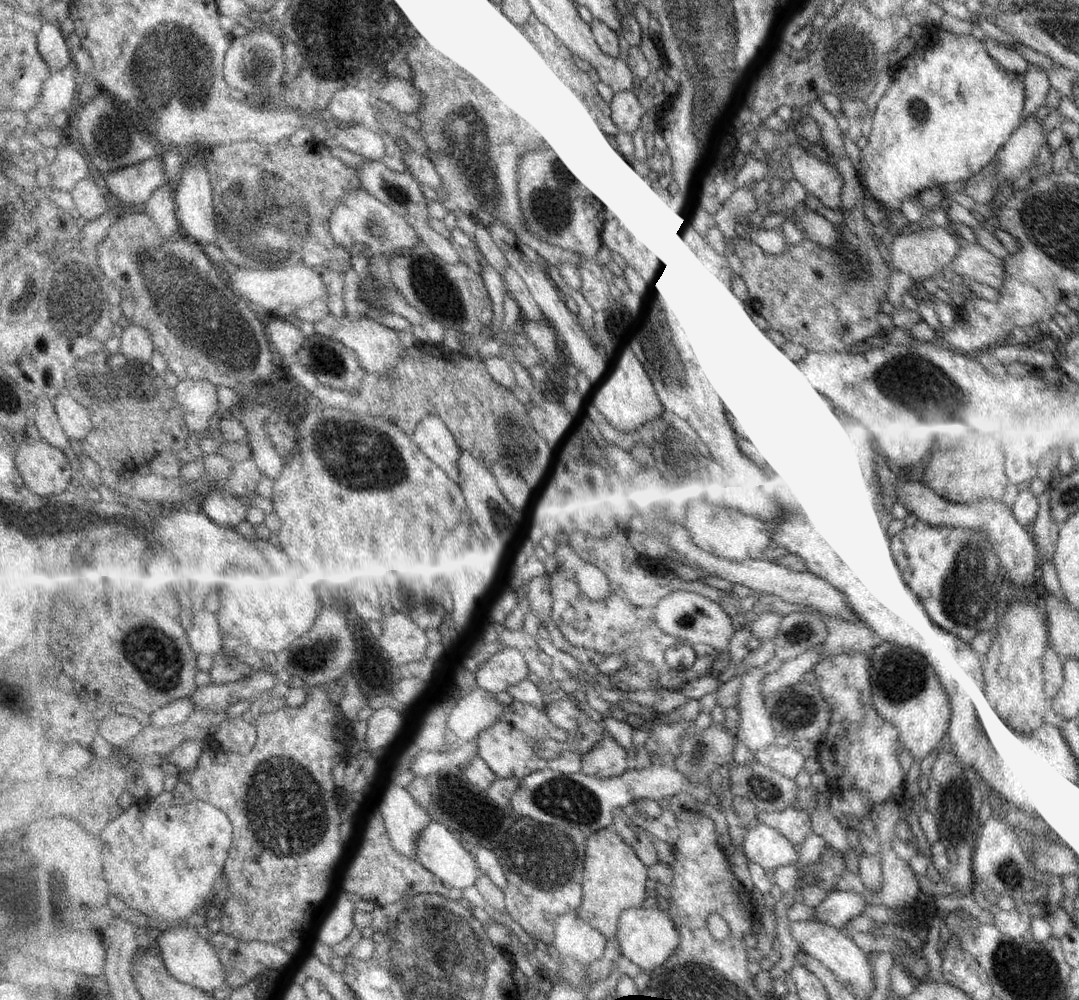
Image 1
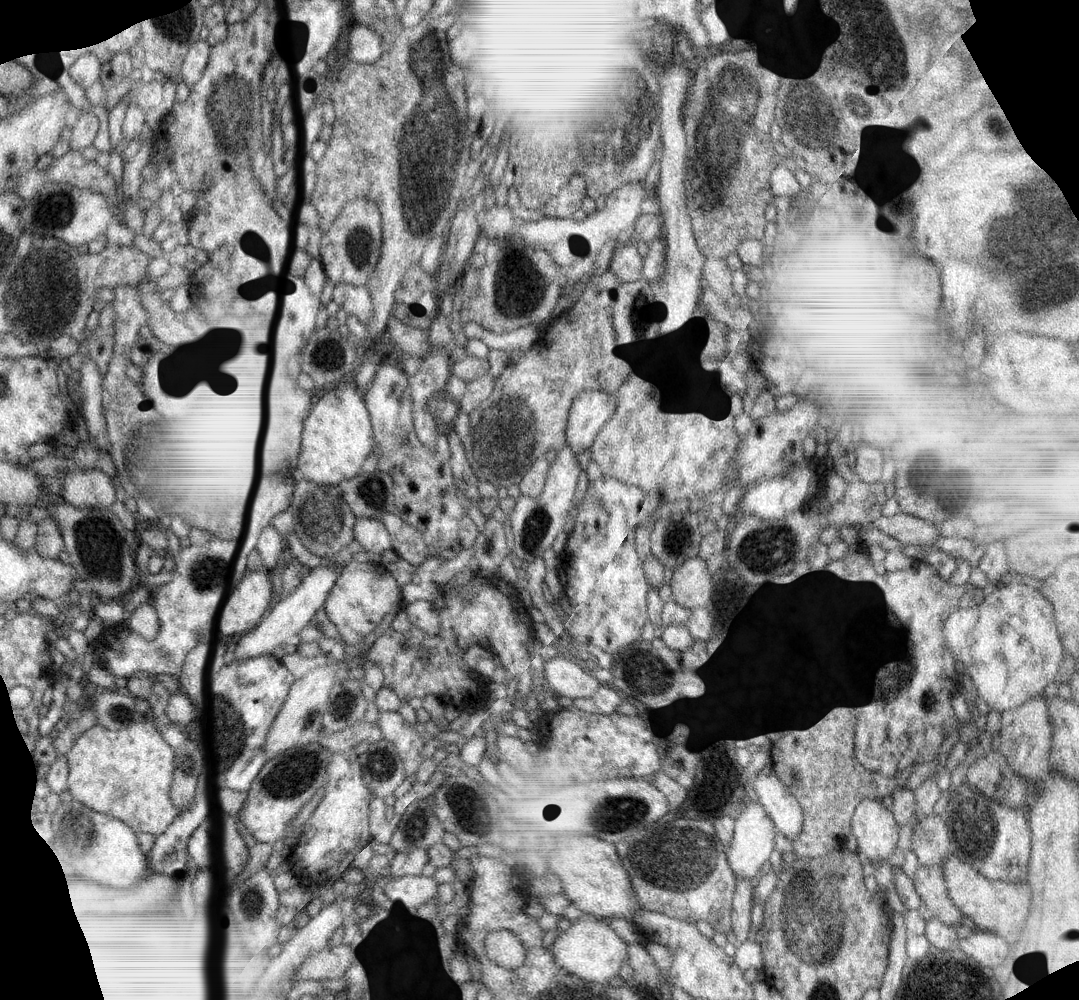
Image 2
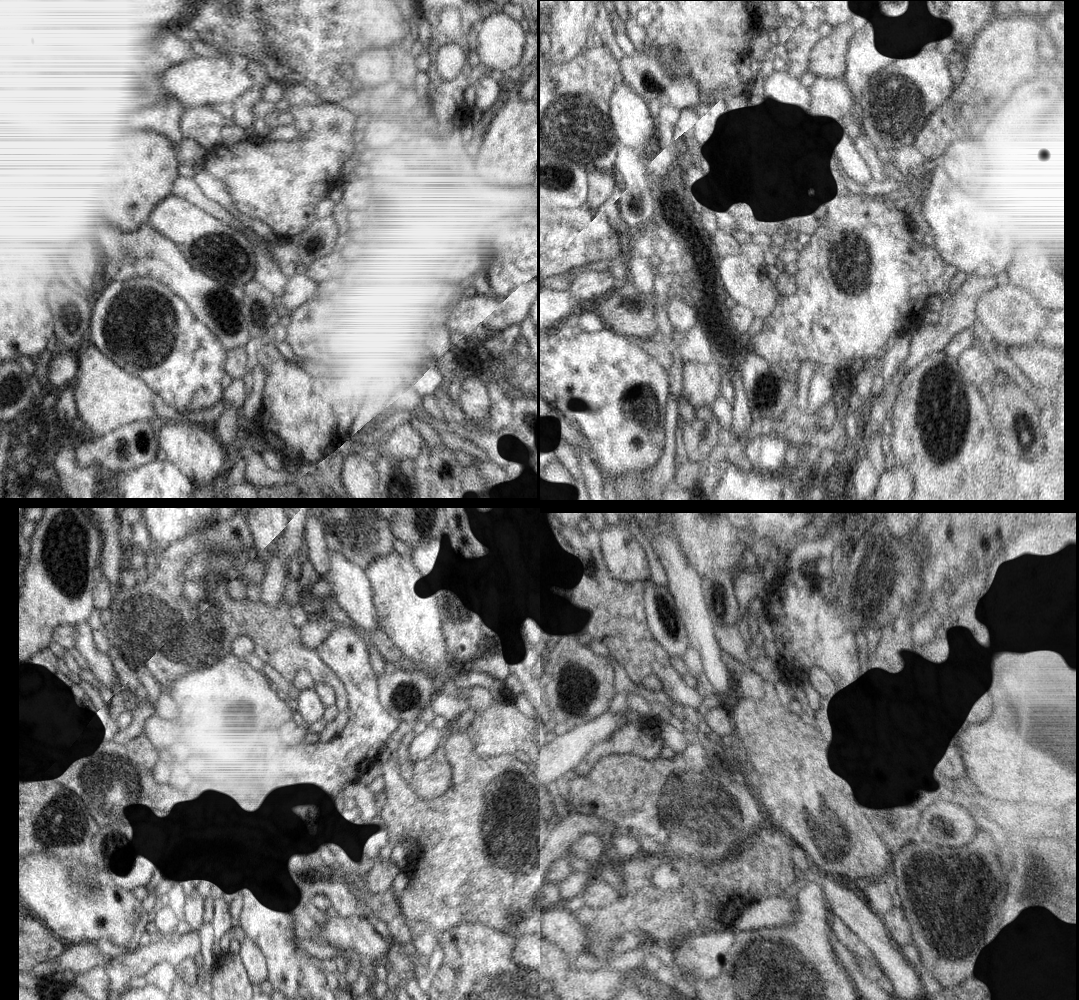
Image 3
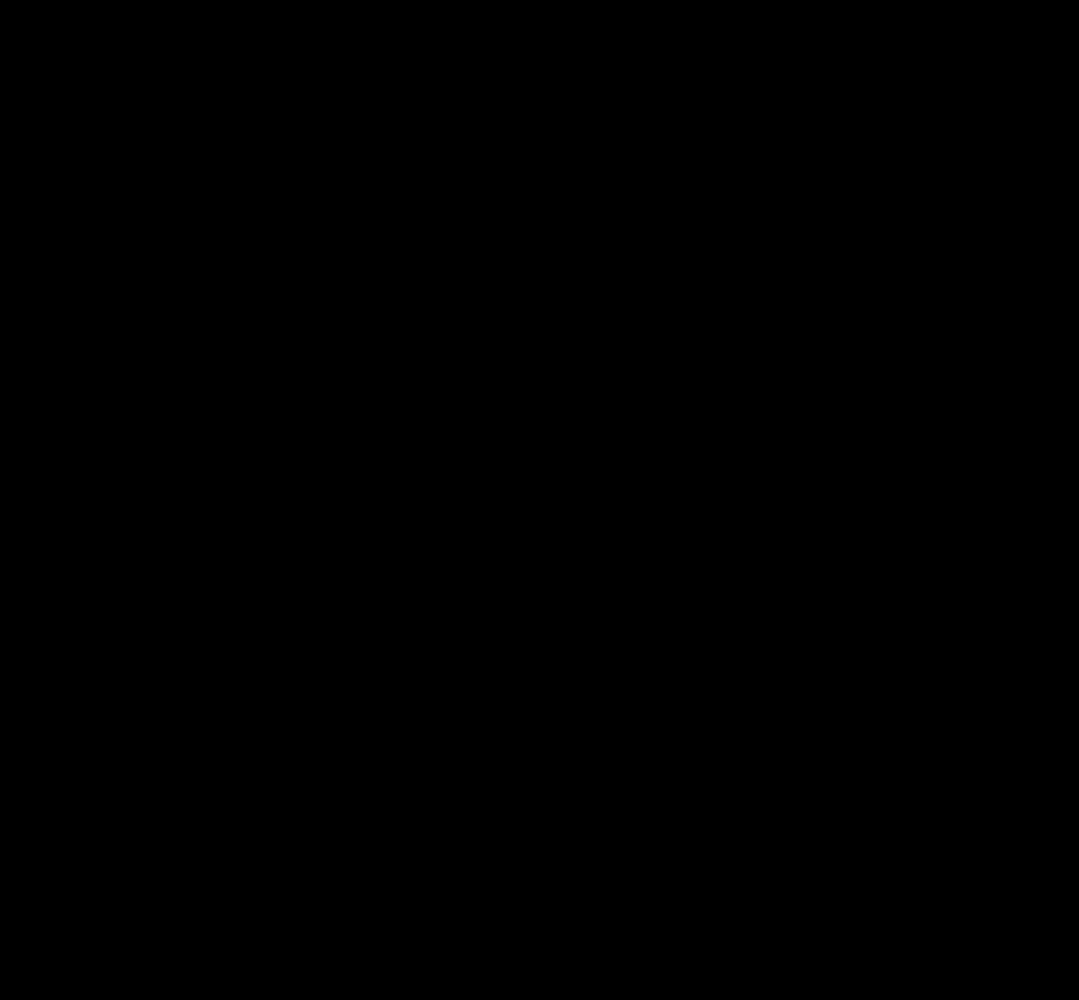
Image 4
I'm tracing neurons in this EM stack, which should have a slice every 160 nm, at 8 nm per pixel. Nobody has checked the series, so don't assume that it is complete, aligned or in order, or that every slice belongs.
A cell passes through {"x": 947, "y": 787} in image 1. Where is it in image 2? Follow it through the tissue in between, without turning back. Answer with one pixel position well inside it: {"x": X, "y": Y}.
{"x": 254, "y": 904}

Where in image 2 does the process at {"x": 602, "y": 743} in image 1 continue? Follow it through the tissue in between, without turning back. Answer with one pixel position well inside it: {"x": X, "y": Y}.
{"x": 511, "y": 749}

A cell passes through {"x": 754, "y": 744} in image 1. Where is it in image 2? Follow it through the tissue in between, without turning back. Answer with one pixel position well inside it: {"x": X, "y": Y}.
{"x": 408, "y": 745}

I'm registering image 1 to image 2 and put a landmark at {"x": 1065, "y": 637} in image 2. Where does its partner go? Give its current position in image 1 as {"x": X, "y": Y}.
{"x": 114, "y": 889}

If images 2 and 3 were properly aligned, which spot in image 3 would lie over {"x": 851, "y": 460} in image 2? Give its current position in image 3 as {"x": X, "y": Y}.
{"x": 860, "y": 479}

